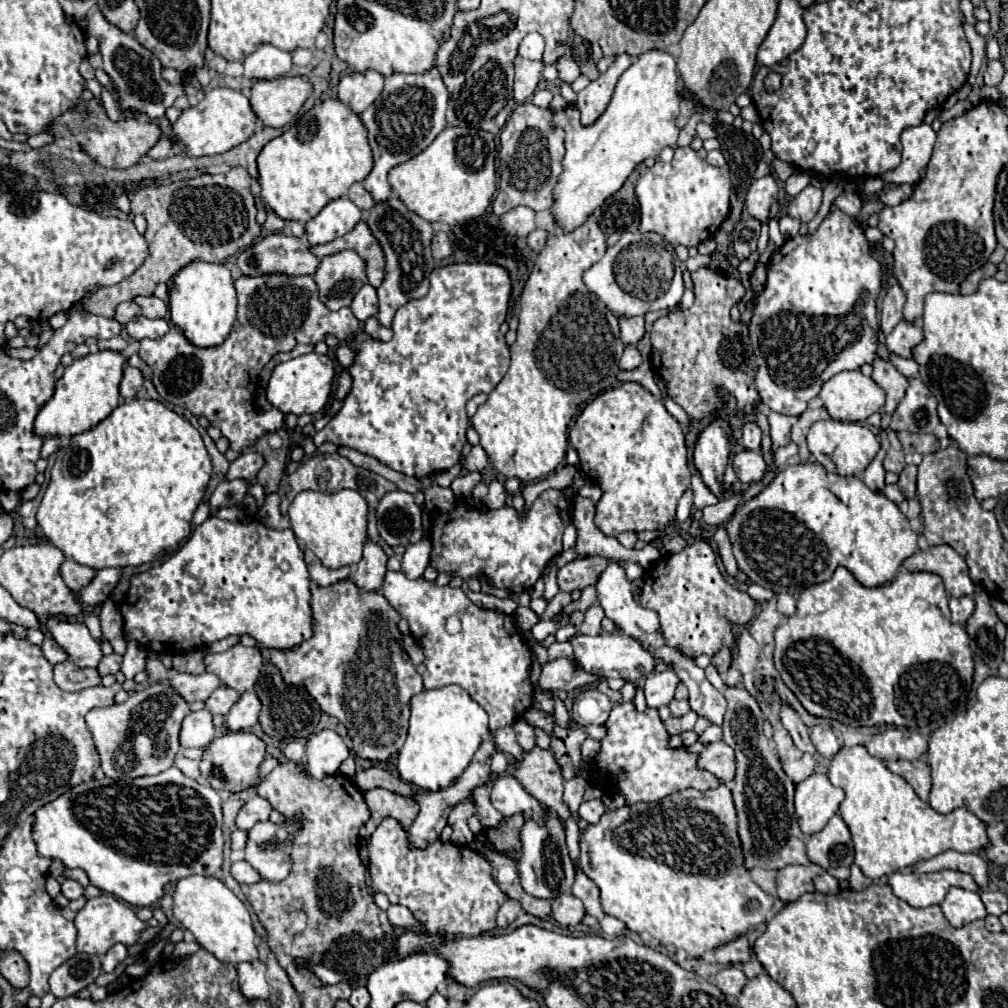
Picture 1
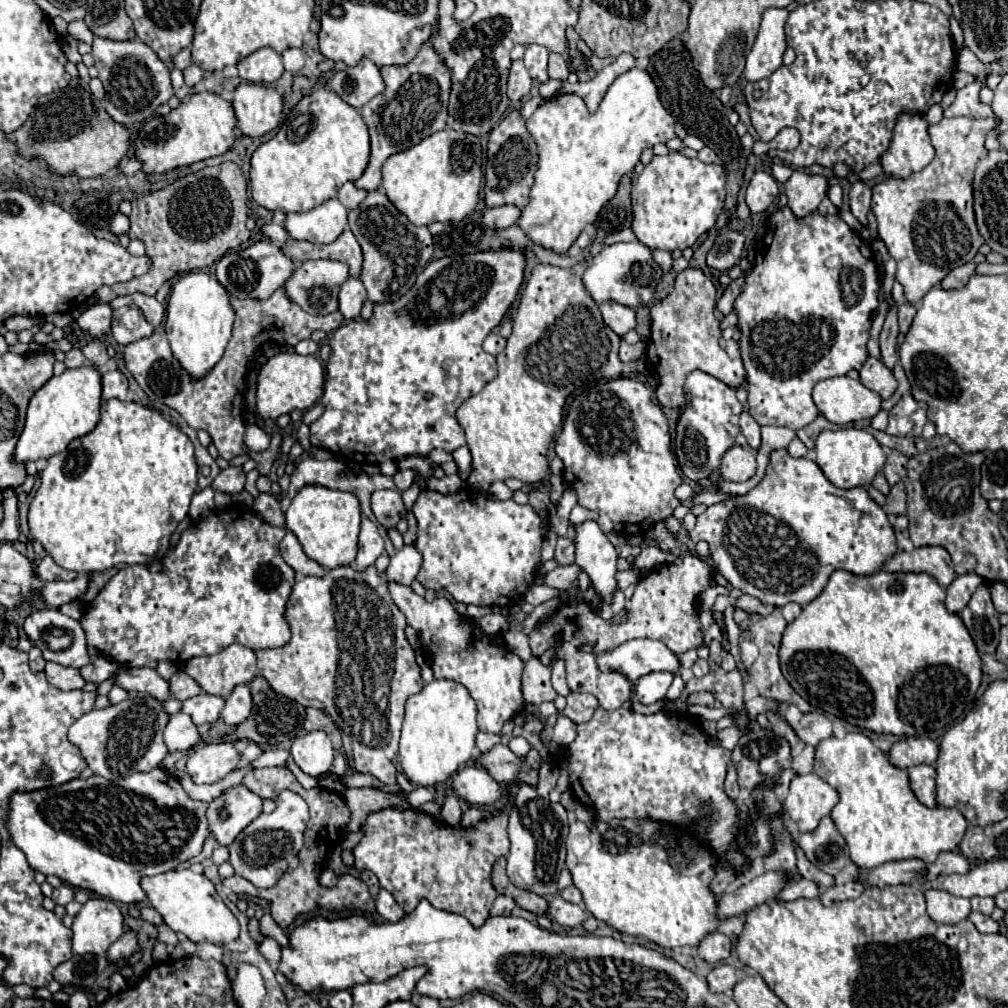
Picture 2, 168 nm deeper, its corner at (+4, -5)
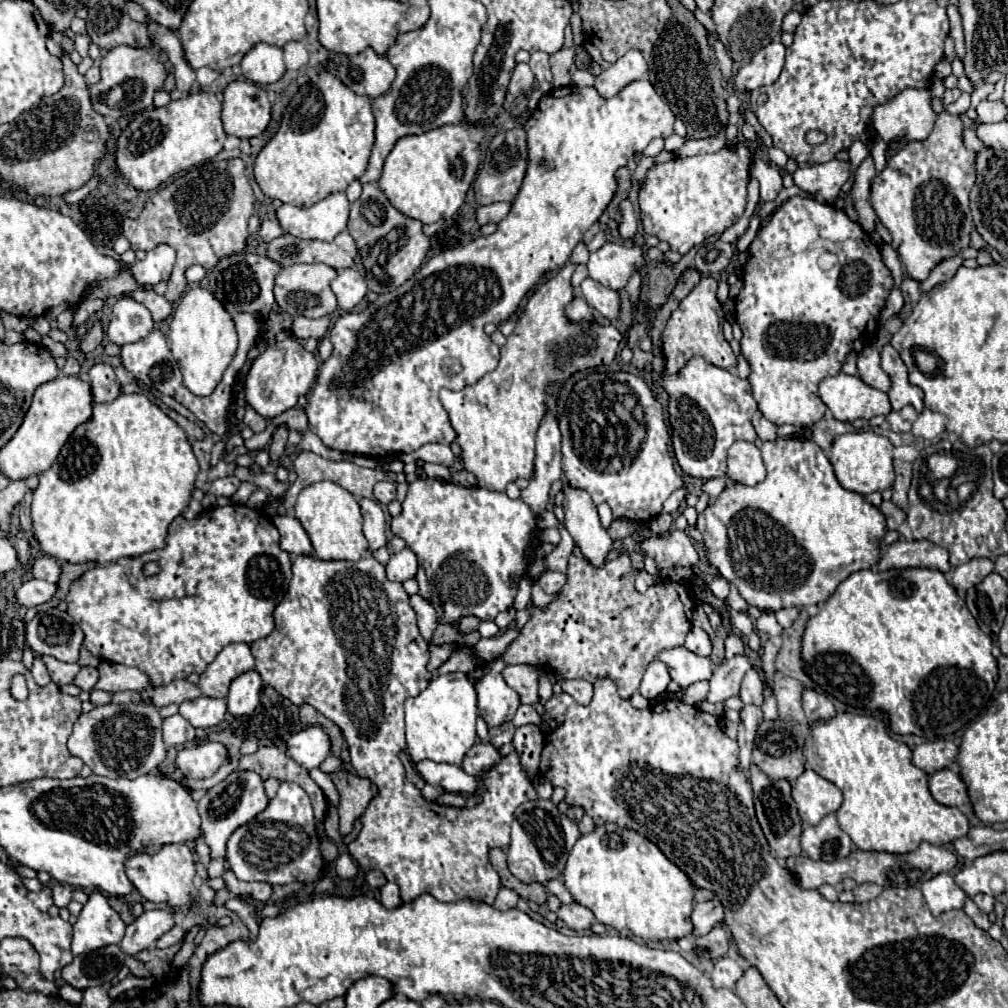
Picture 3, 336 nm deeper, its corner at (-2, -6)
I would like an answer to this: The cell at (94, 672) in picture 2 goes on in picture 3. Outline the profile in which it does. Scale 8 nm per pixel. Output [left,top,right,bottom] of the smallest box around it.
[75,668,99,690]

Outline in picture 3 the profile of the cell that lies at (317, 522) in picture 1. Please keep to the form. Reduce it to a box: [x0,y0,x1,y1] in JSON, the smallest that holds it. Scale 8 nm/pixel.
[295,480,367,560]

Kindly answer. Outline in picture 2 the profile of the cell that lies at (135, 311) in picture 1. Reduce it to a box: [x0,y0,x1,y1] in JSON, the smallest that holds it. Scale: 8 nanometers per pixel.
[77,305,113,339]

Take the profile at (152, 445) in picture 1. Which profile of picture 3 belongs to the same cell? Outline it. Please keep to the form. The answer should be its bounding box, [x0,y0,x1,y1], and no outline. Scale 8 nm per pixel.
[31,394,199,564]

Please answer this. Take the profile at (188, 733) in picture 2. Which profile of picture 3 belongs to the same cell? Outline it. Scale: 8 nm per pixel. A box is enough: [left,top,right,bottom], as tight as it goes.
[163,714,195,746]

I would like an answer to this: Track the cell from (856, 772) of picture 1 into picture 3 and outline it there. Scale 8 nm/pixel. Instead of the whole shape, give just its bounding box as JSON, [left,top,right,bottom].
[807,714,967,854]

